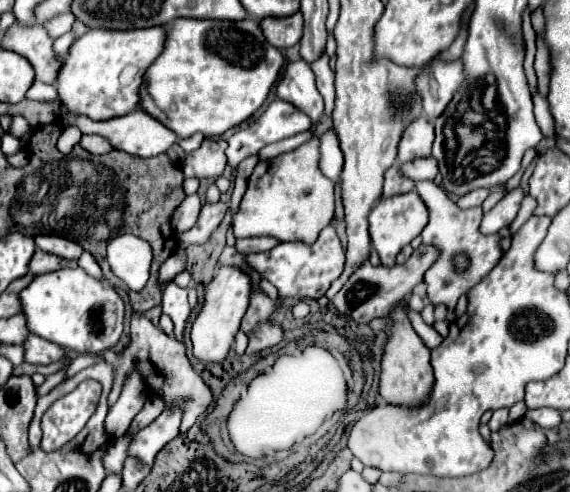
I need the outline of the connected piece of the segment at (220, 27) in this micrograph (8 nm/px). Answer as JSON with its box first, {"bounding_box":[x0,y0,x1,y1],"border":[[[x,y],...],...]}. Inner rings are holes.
{"bounding_box":[141,19,285,139],"border":[[[175,19],[171,25],[169,25],[169,31],[167,31],[167,43],[165,43],[165,49],[163,53],[157,57],[157,61],[147,69],[145,73],[145,85],[143,85],[143,91],[141,91],[141,107],[153,115],[155,119],[159,119],[167,129],[175,131],[177,137],[185,139],[185,137],[191,137],[193,133],[203,133],[205,137],[217,137],[217,135],[223,135],[227,129],[233,129],[237,125],[241,125],[243,121],[247,121],[255,111],[261,109],[261,105],[265,103],[265,99],[269,97],[269,91],[271,87],[277,83],[279,79],[279,73],[281,73],[281,67],[285,65],[285,55],[275,49],[265,37],[263,37],[263,31],[259,29],[259,21],[257,19],[243,19],[243,21],[219,21],[219,19]]]}

